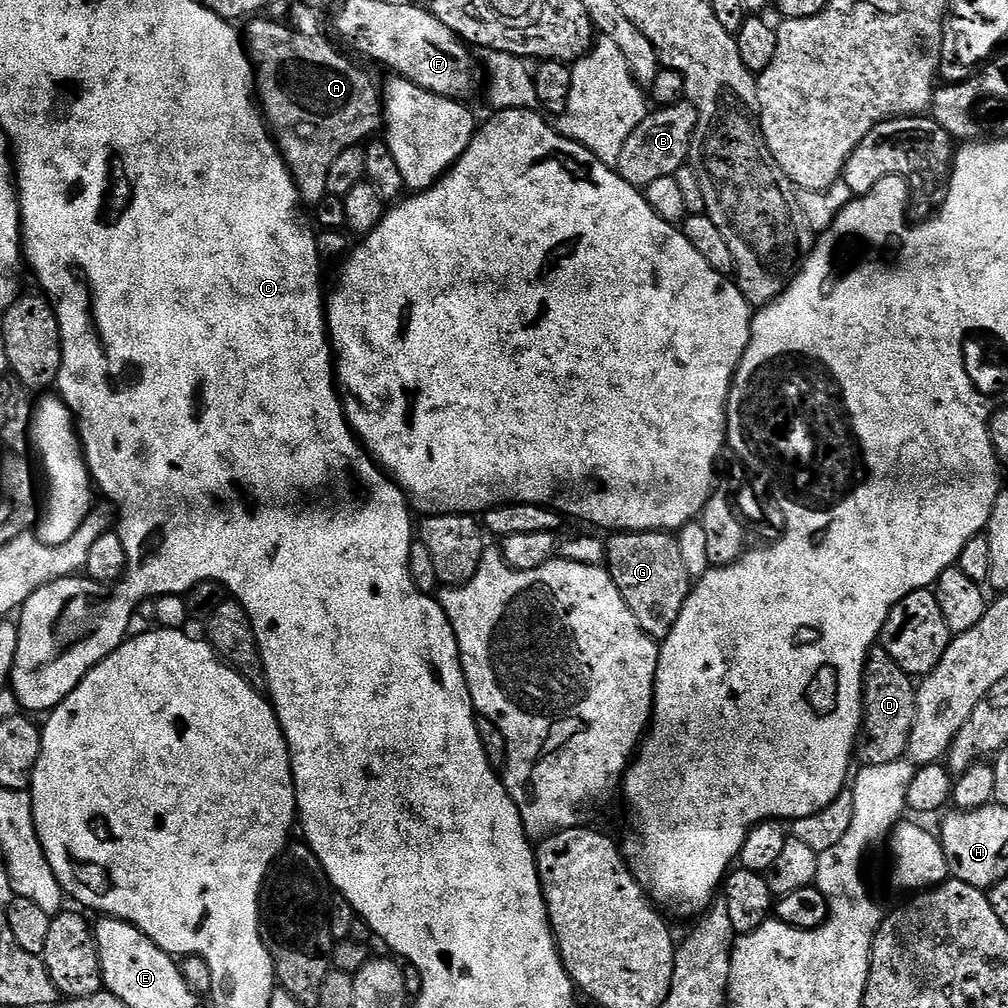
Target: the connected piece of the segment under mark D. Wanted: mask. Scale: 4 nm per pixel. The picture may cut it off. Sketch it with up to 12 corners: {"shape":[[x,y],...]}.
{"shape":[[884,647],[864,667],[861,765],[905,759],[913,677]]}

